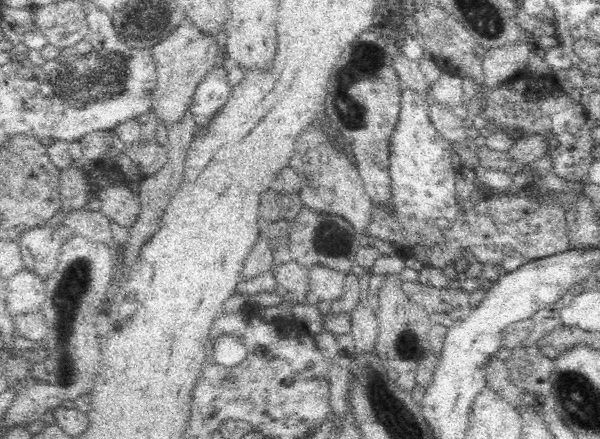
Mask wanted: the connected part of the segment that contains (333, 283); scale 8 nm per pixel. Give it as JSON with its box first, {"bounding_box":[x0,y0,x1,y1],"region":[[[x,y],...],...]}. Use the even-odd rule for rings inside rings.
{"bounding_box":[308,263,344,302],"region":[[[315,263],[308,271],[310,289],[318,299],[335,302],[344,291],[344,272],[338,272],[326,265]]]}

